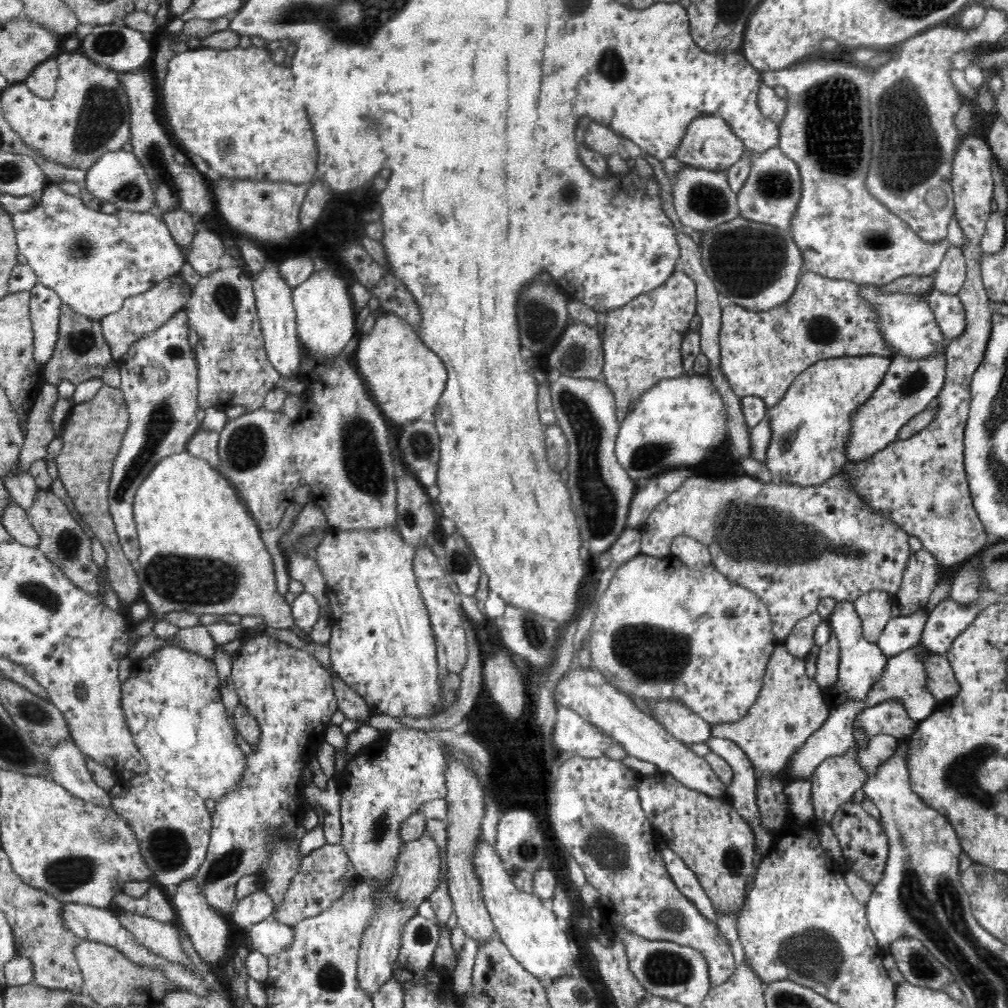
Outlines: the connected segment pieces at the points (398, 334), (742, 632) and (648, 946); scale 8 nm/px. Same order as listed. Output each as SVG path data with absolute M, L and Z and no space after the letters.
M379 316L373 330L367 336L359 337L353 362L370 394L374 394L374 402L394 428L420 419L426 410L438 409L447 383L447 368L442 359L421 341L418 330L402 325L399 316Z
M641 552L638 556L621 564L615 570L608 588L606 588L597 600L597 606L598 611L588 634L588 646L593 668L600 672L609 684L612 684L622 691L622 693L626 693L626 695L634 694L634 696L640 696L646 702L652 702L652 700L681 702L681 704L688 706L688 709L698 714L710 725L740 721L748 713L748 710L755 704L758 698L768 661L770 661L776 646L781 643L774 636L772 619L770 618L767 606L756 593L753 593L744 586L730 582L730 579L716 570L713 563L708 563L701 569L694 569L694 567L686 565L676 555L672 554L669 554L667 557L658 558Z
M624 929L616 930L615 936L622 939L626 947L629 969L648 994L692 1006L701 1003L710 992L708 965L702 951L676 942L646 940Z

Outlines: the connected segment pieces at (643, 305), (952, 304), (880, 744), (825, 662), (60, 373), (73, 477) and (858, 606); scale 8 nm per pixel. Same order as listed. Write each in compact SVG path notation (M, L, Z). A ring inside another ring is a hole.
M674 271L664 284L628 305L608 310L601 317L604 368L600 379L612 389L622 422L641 394L657 382L685 374L681 342L685 332L696 326L696 285L682 271Z
M935 289L925 297L944 336L950 340L959 337L966 328L966 315L960 298Z
M878 734L871 738L866 748L858 748L855 759L859 768L868 773L868 777L877 774L882 766L897 749L900 740L889 734Z
M833 632L828 643L820 647L820 654L818 654L815 666L816 676L814 676L814 680L821 686L821 689L836 685L839 678L840 652L837 637Z
M62 304L59 316L59 333L53 350L53 355L48 362L47 381L57 385L61 380L69 380L74 384L86 382L91 378L101 378L108 364L115 361L109 350L108 343L103 337L101 320L86 318L68 305Z
M103 384L92 399L75 404L61 436L64 446L55 456L53 468L53 472L58 475L70 495L76 511L105 549L108 580L121 605L133 604L142 599L139 578L120 546L107 497L112 465L120 450L128 423L129 414L121 390Z
M872 590L853 601L854 608L862 621L864 639L876 644L880 633L892 617L892 596L881 590Z

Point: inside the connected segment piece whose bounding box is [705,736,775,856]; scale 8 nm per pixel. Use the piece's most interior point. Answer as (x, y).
(741, 793)

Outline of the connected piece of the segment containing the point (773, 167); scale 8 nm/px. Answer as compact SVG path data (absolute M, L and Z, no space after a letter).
M777 146L755 155L750 174L737 195L741 217L790 230L792 217L802 198L802 180L798 164L786 156Z

